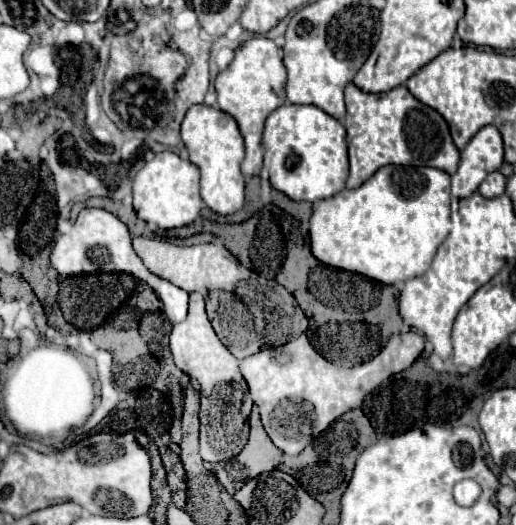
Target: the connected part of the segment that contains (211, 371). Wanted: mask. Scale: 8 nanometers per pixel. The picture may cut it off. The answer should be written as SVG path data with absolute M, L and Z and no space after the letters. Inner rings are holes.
M199 293L189 295L189 315L185 321L173 327L169 347L175 365L189 377L197 379L197 383L201 385L199 419L201 419L203 461L219 463L219 461L233 459L245 447L249 435L249 425L241 415L241 401L247 393L247 383L239 371L239 361L229 353L229 349L215 335L205 313L205 299Z

